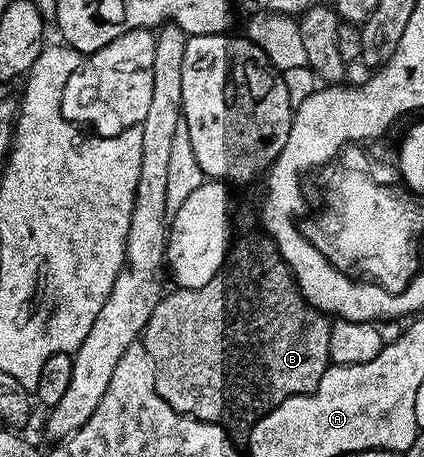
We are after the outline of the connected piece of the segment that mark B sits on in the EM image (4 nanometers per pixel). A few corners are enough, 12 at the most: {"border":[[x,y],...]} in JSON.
{"border":[[272,238],[160,298],[175,413],[247,438],[330,366],[332,321]]}

